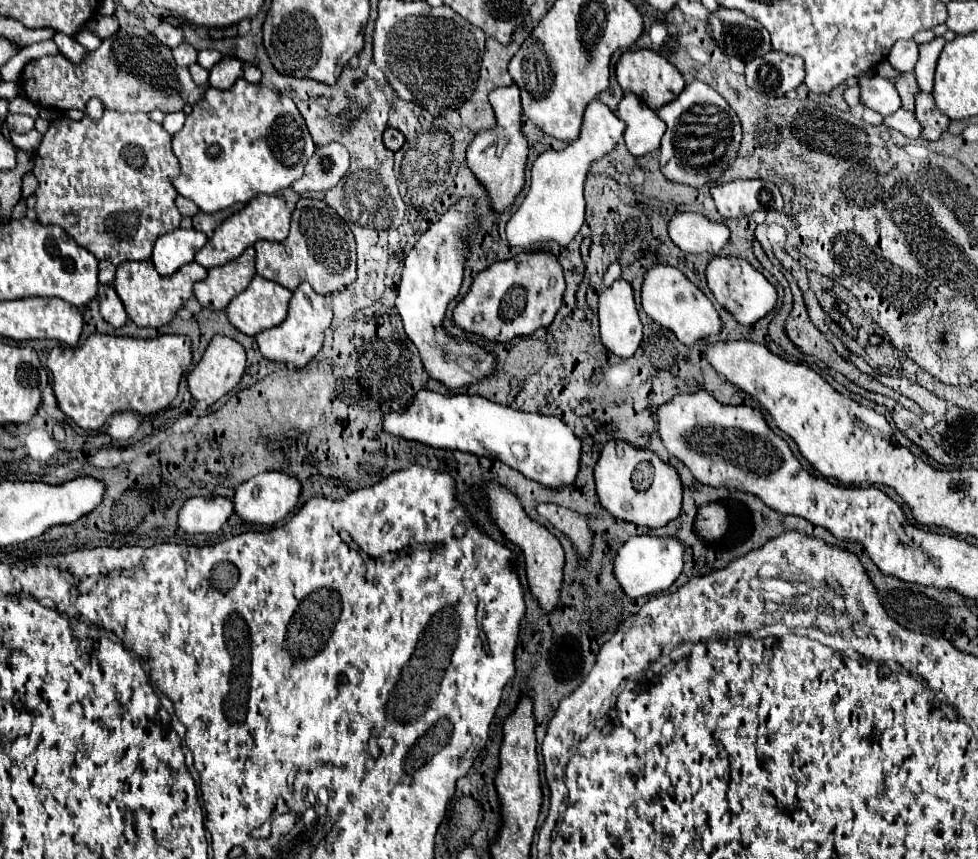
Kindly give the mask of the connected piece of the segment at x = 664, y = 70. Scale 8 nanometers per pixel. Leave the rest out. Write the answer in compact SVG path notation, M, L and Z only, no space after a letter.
M649 49L623 53L621 59L617 61L615 73L617 73L617 81L619 81L621 89L635 93L653 111L671 103L673 99L677 99L679 93L685 87L685 81L681 77L681 73L669 61L665 61L665 57L661 57L661 55L657 55L655 51L649 51Z

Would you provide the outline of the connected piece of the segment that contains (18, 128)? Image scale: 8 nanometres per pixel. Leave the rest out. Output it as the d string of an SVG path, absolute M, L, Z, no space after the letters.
M7 115L7 129L9 131L15 131L15 133L27 133L33 129L33 119L29 115Z

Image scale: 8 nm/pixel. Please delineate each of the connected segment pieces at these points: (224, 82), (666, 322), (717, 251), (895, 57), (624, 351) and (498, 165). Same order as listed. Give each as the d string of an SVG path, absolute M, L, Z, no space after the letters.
M225 57L209 71L211 73L209 75L209 85L215 87L215 89L221 89L221 91L231 89L235 79L239 79L239 77L249 79L249 71L251 71L249 63L243 63L235 57Z
M655 265L645 273L643 291L641 291L643 311L655 319L659 325L671 329L675 337L685 343L689 349L697 343L707 341L709 337L717 337L723 331L723 321L715 311L713 303L695 287L679 269L669 265Z
M677 213L669 223L671 241L685 253L719 257L729 245L729 235L727 225L709 221L699 213Z
M913 40L897 41L891 48L887 61L900 73L913 71L919 57L918 44Z
M617 279L611 287L605 287L599 293L599 329L603 345L621 359L633 357L641 339L643 339L643 325L639 321L639 313L633 299L633 287L625 279Z
M509 85L491 91L489 101L497 117L497 129L479 131L467 149L467 165L473 175L487 187L491 203L497 211L507 211L525 183L527 163L527 139L521 135L521 97L519 87Z

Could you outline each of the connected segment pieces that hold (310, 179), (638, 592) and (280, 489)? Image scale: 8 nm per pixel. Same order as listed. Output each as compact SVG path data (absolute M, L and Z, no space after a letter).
M329 143L315 149L315 155L307 161L303 179L297 179L291 187L297 193L327 191L335 187L349 169L349 153L339 143Z
M653 535L633 537L617 553L615 577L629 597L643 597L649 593L667 591L675 583L675 579L683 573L685 551L687 549L679 537L653 537Z
M269 471L269 473L257 475L237 487L235 497L233 497L235 515L239 515L247 523L275 525L275 523L283 521L295 509L299 491L301 491L301 483L283 471Z

